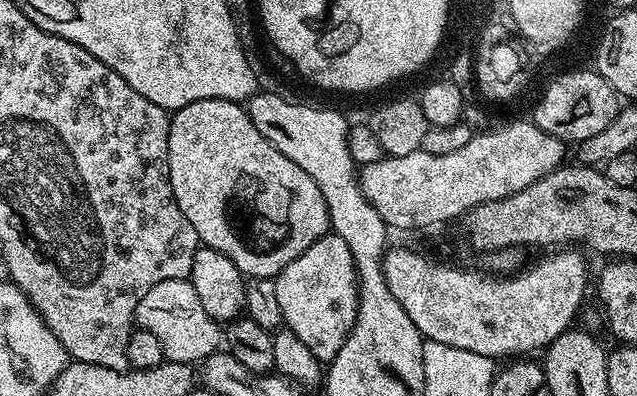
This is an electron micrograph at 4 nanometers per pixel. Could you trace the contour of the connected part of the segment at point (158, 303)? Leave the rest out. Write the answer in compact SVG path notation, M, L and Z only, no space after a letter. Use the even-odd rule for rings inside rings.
M171 279L154 285L139 302L135 326L154 333L162 341L165 360L170 363L196 365L222 347L221 324L202 309L202 301L198 301L198 293L194 293L194 285L188 279Z

